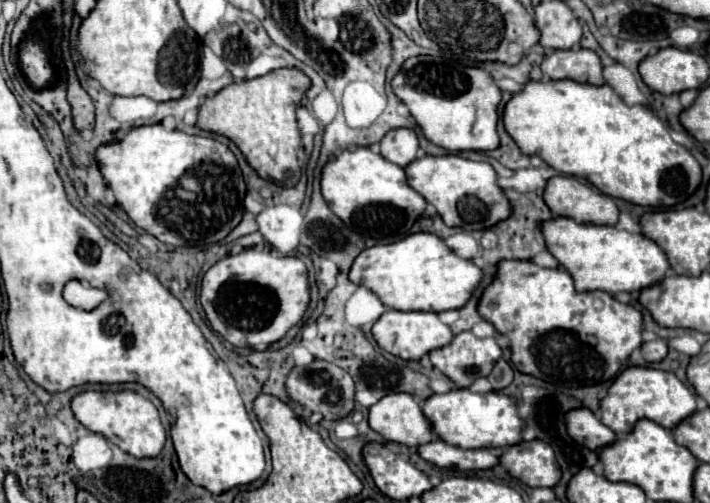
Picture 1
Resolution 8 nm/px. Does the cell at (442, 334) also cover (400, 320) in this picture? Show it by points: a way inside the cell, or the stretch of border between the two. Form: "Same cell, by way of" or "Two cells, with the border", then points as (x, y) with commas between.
Same cell, by way of (414, 319)

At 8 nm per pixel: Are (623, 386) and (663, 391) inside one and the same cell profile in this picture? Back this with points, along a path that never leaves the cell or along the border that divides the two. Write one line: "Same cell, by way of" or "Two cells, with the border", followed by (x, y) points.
Same cell, by way of (623, 378), (657, 379)

